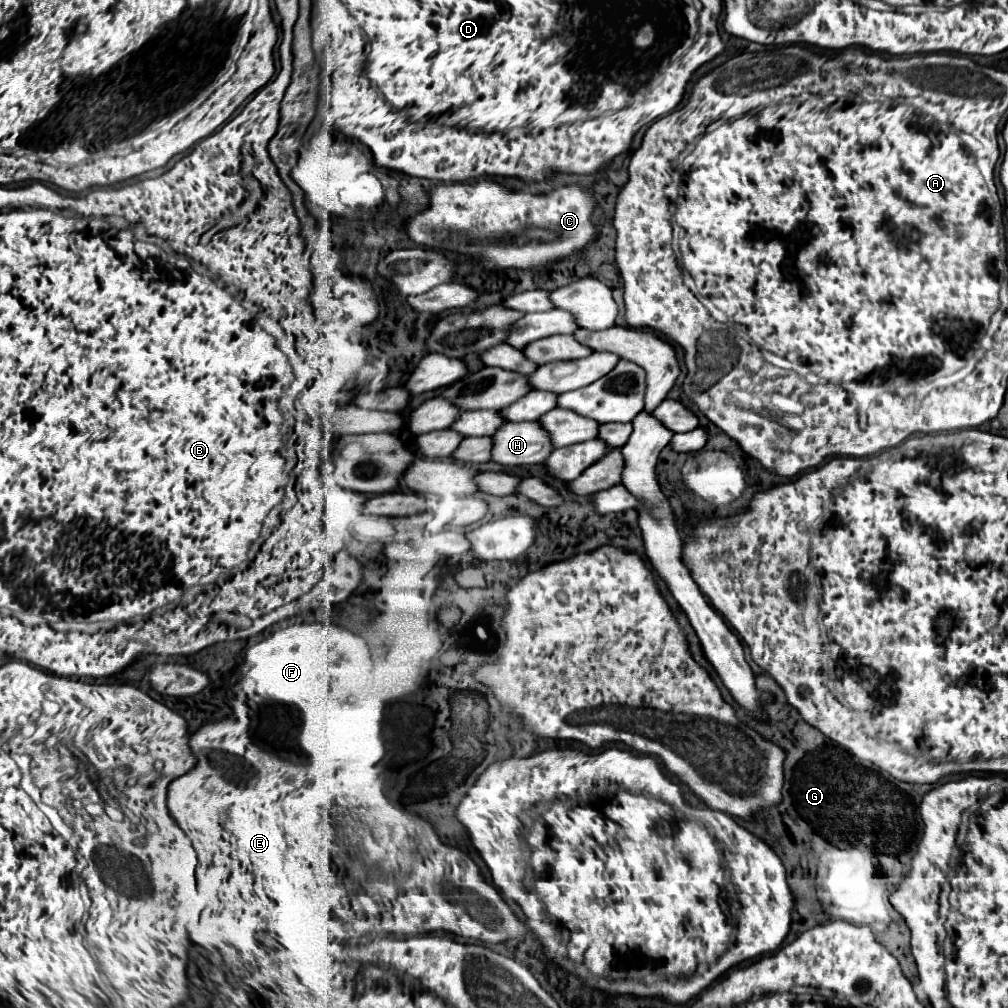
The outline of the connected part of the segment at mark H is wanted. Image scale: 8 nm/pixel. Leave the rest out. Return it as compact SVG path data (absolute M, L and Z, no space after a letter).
M538 422L502 424L492 436L492 458L502 466L530 466L540 464L550 454L550 440Z

